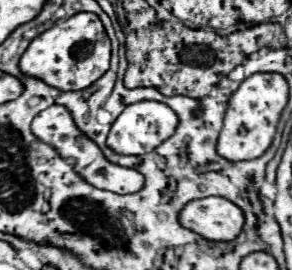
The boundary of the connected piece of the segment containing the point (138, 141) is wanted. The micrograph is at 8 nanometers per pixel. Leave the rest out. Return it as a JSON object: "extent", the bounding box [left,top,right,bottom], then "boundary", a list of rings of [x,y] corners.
{"extent":[106,102,178,154],"boundary":[[[136,102],[124,108],[124,112],[114,120],[106,144],[116,152],[116,154],[148,154],[152,152],[158,144],[162,144],[166,138],[170,138],[176,130],[178,118],[176,114],[160,102]]]}

